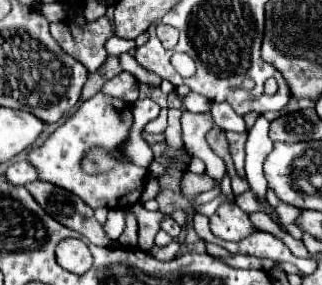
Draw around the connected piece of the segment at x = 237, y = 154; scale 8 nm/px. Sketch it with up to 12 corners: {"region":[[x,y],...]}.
{"region":[[227,133],[235,169],[245,175],[247,133]]}

